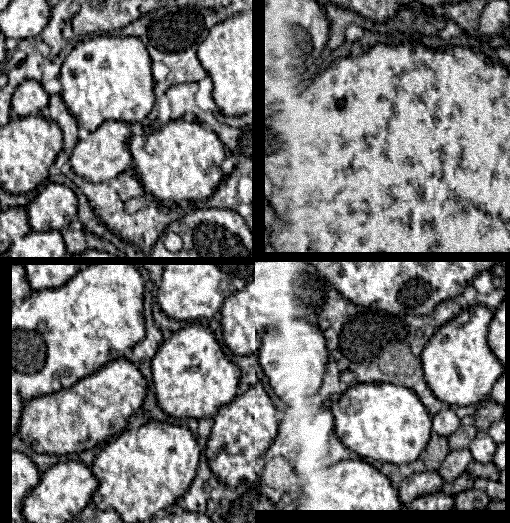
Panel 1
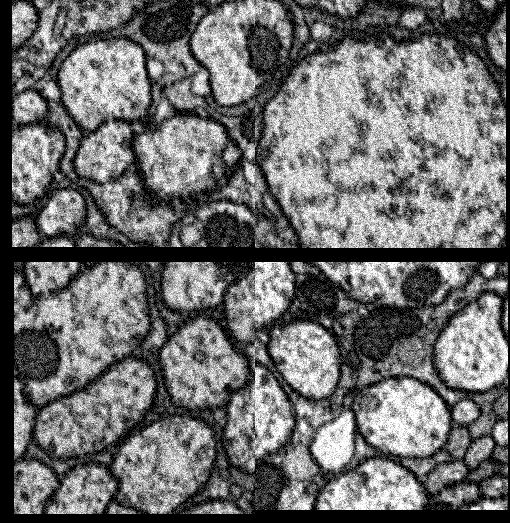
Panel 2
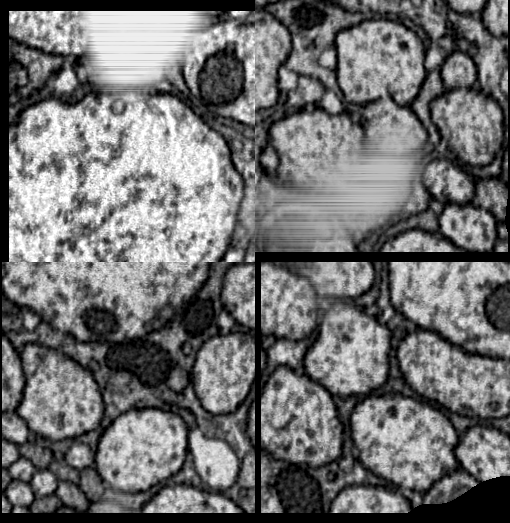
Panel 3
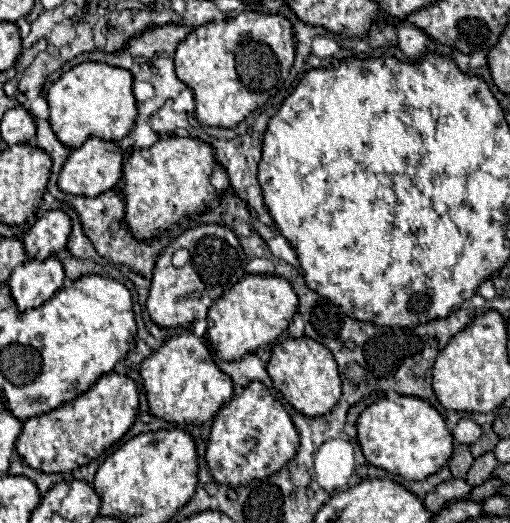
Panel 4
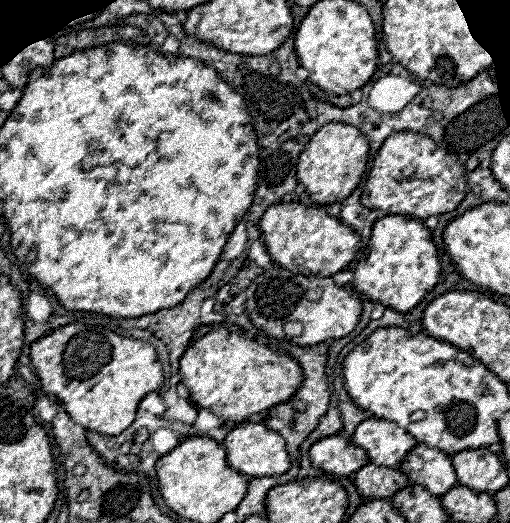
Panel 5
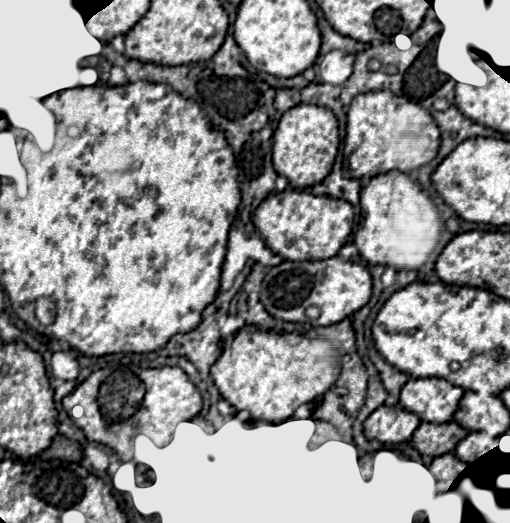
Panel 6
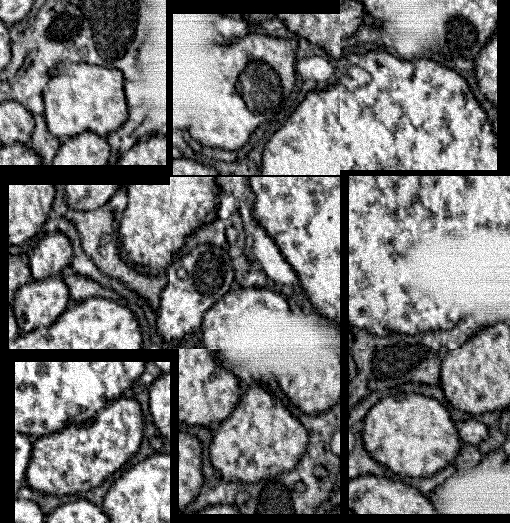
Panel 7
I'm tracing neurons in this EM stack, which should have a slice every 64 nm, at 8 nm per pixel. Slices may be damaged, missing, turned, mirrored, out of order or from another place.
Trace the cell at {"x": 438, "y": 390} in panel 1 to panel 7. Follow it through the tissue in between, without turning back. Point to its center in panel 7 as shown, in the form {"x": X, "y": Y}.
{"x": 480, "y": 375}

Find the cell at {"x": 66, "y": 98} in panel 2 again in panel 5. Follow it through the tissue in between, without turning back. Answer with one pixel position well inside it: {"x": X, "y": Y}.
{"x": 197, "y": 481}

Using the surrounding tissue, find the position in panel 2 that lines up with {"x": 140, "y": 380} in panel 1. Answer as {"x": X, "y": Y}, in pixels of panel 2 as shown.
{"x": 151, "y": 373}

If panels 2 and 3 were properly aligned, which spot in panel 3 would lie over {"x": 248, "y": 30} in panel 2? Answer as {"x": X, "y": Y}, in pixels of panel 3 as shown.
{"x": 238, "y": 56}

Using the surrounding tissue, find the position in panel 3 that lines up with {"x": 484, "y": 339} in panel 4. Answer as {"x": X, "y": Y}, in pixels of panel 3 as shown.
{"x": 45, "y": 371}

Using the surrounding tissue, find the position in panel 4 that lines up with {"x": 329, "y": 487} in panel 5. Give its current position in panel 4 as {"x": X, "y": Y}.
{"x": 22, "y": 216}

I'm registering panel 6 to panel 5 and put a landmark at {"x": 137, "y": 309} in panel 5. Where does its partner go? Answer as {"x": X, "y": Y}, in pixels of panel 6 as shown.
{"x": 154, "y": 340}

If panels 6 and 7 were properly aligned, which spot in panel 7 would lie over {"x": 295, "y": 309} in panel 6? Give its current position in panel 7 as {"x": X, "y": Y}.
{"x": 192, "y": 258}

